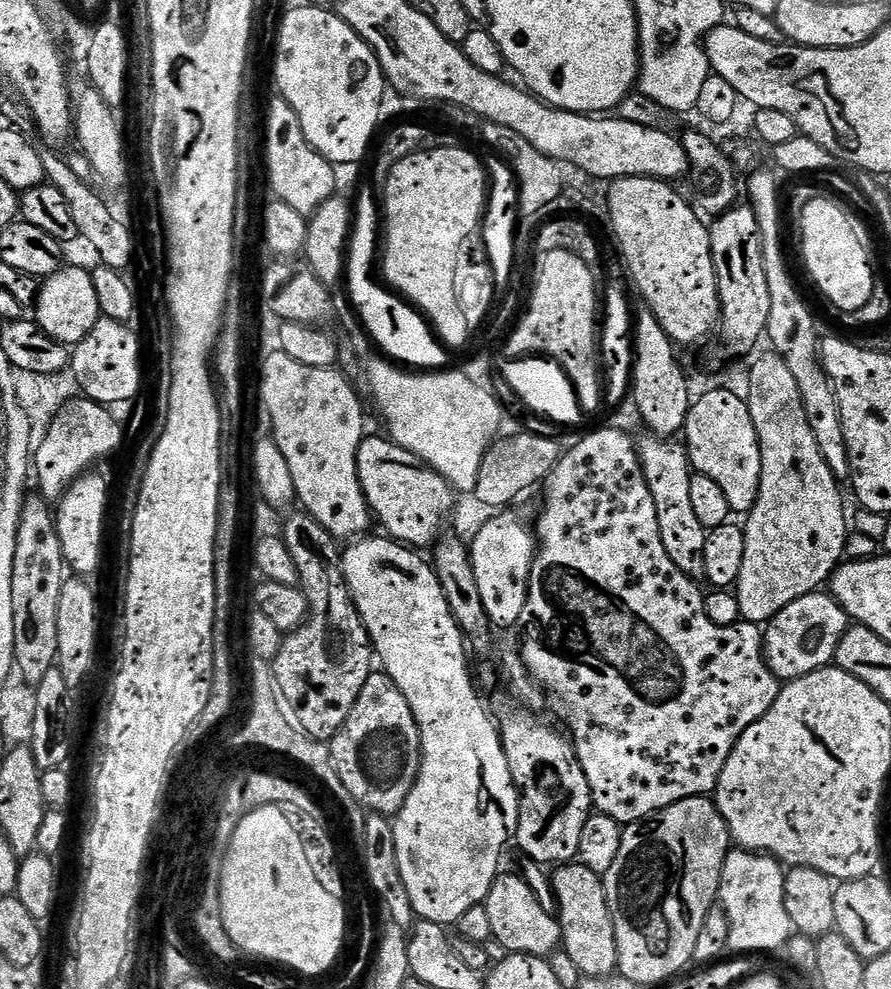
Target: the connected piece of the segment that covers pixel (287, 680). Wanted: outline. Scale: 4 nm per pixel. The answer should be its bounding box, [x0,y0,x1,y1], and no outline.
[271,510,374,742]

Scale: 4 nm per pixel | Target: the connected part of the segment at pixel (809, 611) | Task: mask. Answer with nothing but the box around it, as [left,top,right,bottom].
[763,590,850,682]

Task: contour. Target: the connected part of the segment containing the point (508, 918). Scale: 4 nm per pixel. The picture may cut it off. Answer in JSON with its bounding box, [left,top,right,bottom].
[483,875,562,958]

